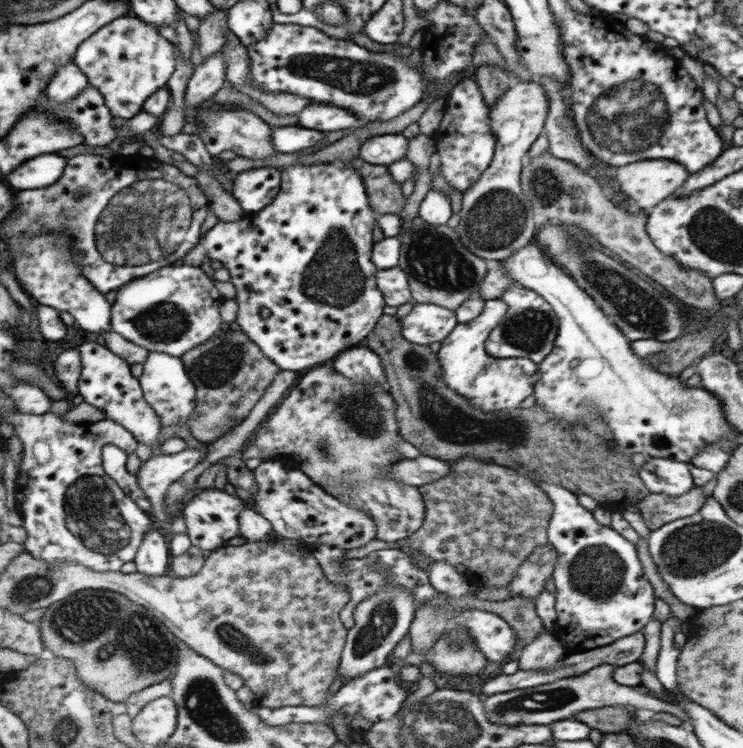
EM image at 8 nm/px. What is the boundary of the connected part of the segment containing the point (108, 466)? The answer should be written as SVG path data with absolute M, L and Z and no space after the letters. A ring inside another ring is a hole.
M106 445L103 457L106 474L112 477L134 501L137 501L141 508L146 509L146 512L151 511L152 514L150 499L138 485L136 475L130 474L126 468L127 454L116 446Z

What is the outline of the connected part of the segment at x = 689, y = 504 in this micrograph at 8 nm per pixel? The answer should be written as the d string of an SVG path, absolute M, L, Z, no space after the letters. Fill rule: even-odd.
M702 486L692 487L682 496L670 496L648 493L642 499L642 504L637 504L641 511L646 526L652 532L680 518L696 514L710 497L702 493Z

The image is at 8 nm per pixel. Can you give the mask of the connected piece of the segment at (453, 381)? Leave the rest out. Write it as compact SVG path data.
M502 299L484 301L484 308L478 317L465 323L458 323L450 334L441 340L437 352L444 382L448 388L472 402L472 407L484 413L508 413L521 407L521 402L533 394L532 374L537 364L526 357L494 357L486 352L485 342L490 331L501 322L507 311Z

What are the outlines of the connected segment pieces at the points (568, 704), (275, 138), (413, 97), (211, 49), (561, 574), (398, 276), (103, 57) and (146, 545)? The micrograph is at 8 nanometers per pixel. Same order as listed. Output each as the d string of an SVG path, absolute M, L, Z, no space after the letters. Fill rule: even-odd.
M599 664L588 669L583 675L572 678L562 678L554 683L540 684L530 688L522 688L493 694L484 698L483 705L488 720L510 726L518 725L549 725L551 722L572 719L583 710L625 706L630 708L646 708L654 712L671 713L683 721L686 728L692 727L686 708L658 700L642 685L635 688L622 686L612 680L615 665Z
M272 126L272 144L277 152L300 152L304 148L312 148L326 138L324 132L298 126Z
M273 23L262 40L246 46L253 83L263 91L292 93L354 110L366 122L396 118L424 100L428 80L395 54L371 52L350 39L334 38L319 28Z
M217 8L197 28L199 49L202 57L208 58L220 53L226 42L228 8Z
M533 480L553 504L547 536L558 558L553 572L557 619L551 631L565 652L583 653L641 631L654 614L656 596L643 577L637 548L612 527L596 521L578 503L577 494L562 485Z
M398 266L377 269L376 282L388 306L402 306L412 300L407 274Z
M132 13L113 20L105 27L99 28L92 36L89 36L77 48L73 63L85 73L89 86L100 89L102 96L105 97L106 104L113 111L113 115L126 120L144 110L145 100L166 86L176 66L172 42L160 35L158 26L147 23Z
M152 528L145 536L140 547L136 563L136 570L146 576L164 576L169 574L169 562L172 555L169 553L168 538L163 532Z

